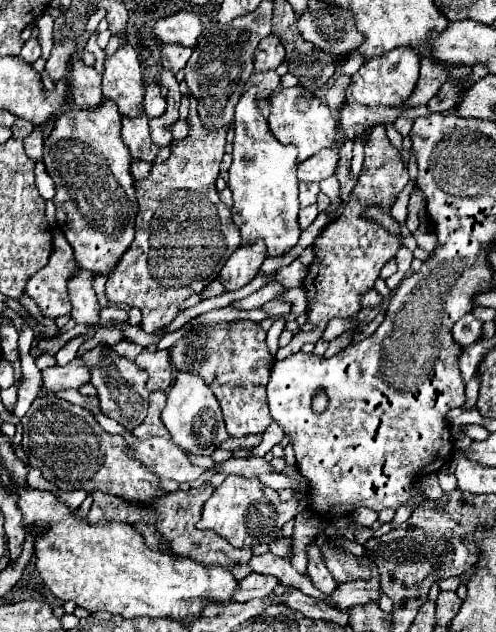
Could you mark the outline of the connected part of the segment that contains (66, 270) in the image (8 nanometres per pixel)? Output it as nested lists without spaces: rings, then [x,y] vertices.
[[[56,231],[54,233],[54,249],[48,259],[48,265],[38,271],[26,285],[25,293],[38,303],[44,317],[56,319],[60,315],[70,313],[70,299],[66,281],[78,269],[74,261],[74,253],[66,237]]]

